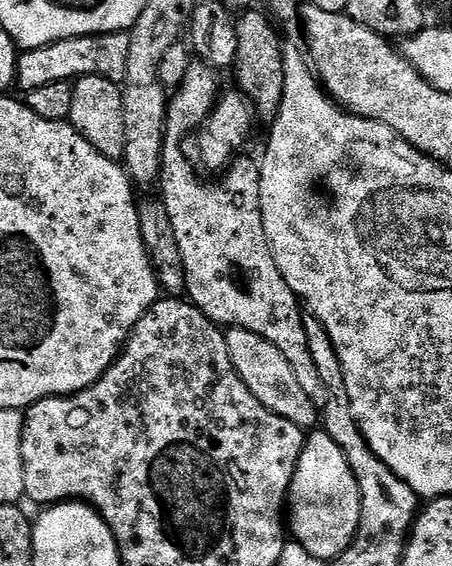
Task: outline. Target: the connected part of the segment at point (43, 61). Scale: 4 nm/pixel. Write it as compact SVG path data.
M103 32L100 36L75 36L41 48L24 50L16 58L16 84L21 93L50 86L50 82L72 82L82 76L101 76L107 80L123 81L126 74L126 54L130 54L128 32Z

